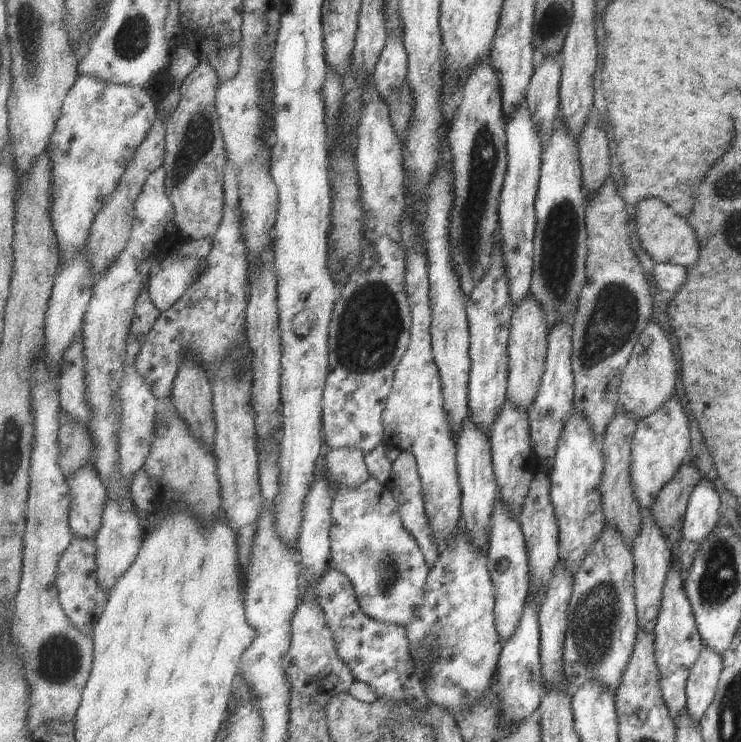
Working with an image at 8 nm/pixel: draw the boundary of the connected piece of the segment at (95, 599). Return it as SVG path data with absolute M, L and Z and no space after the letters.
M76 536L73 544L69 545L61 557L56 582L60 592L60 603L68 613L68 617L77 628L91 636L99 619L104 615L109 600L106 590L100 585L98 579L96 556L96 539L82 539Z

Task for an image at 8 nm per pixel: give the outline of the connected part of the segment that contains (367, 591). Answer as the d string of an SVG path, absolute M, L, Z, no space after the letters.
M370 477L365 484L355 488L337 486L332 504L331 539L333 566L352 580L361 608L381 623L407 628L424 607L425 587L431 568L417 539L405 528L400 502L395 498L391 484L382 485Z

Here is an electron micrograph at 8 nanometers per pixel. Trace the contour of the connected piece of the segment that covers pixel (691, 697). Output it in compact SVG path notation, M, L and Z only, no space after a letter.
M703 647L687 680L687 712L699 722L715 696L715 687L723 670L721 655Z

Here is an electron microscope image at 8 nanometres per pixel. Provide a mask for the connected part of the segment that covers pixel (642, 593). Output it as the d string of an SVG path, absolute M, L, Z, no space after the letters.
M650 510L643 511L644 519L641 532L635 539L632 553L636 564L636 607L639 614L640 628L651 633L655 627L655 618L660 610L660 600L663 598L664 580L667 578L669 570L669 550L665 546L665 540L661 536L661 531L656 522L650 516Z

